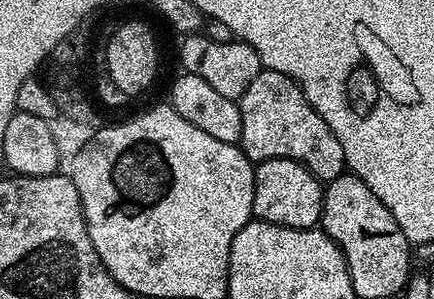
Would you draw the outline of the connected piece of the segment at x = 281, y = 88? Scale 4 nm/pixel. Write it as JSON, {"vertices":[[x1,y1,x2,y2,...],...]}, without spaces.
{"vertices":[[262,69,250,81,246,93,238,101,242,113,242,137,239,146,253,165,271,159,293,159,321,181,337,179,345,174,342,144,330,133,330,125,306,101,302,89,290,77,277,71]]}

